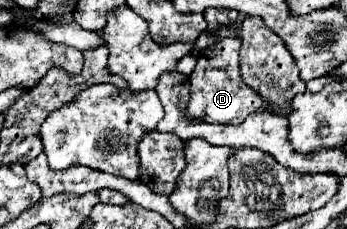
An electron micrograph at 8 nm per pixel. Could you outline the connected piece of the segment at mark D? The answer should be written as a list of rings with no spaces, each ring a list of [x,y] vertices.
[[[225,36],[217,44],[203,50],[197,58],[197,66],[189,76],[191,82],[191,100],[187,106],[189,118],[205,120],[209,124],[239,124],[251,112],[261,106],[261,98],[241,80],[239,76],[239,50],[241,42],[237,38]]]

